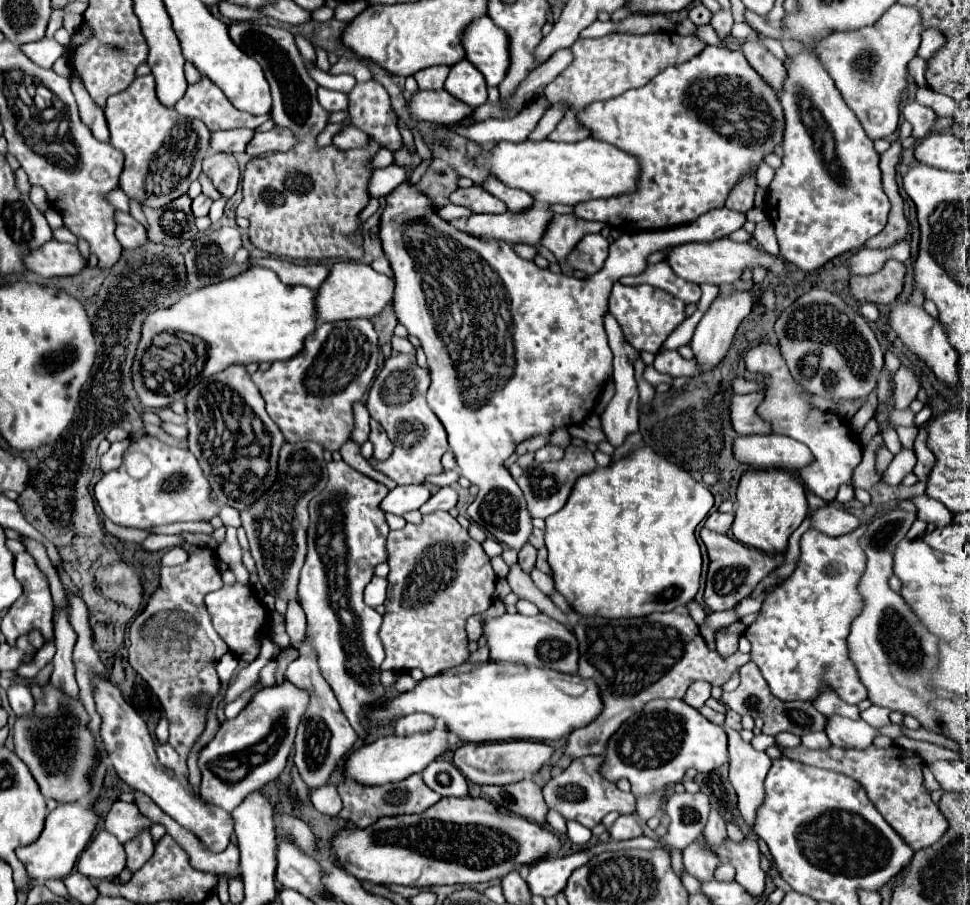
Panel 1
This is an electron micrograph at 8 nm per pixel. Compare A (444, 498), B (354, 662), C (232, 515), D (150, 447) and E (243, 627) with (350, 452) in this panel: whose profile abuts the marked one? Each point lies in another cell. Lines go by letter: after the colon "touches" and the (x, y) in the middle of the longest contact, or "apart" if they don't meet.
A: apart
B: touches (364, 474)
C: apart
D: apart
E: apart

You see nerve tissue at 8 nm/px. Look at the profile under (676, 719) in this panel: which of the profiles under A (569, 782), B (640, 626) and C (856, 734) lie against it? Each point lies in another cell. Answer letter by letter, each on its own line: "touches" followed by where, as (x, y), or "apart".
A: touches (601, 775)
B: touches (634, 714)
C: apart

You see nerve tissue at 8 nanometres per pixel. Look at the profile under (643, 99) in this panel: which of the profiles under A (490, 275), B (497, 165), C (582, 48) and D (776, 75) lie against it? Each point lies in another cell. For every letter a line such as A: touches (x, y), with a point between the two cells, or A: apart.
A: touches (680, 224)
B: touches (625, 152)
C: touches (630, 89)
D: touches (758, 72)

